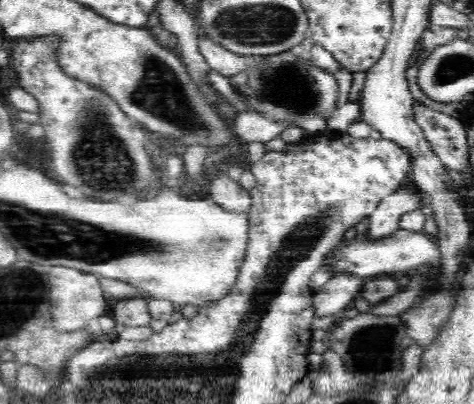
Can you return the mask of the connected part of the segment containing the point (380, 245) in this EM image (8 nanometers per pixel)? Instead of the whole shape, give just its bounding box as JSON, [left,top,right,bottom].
[323,229,441,278]

